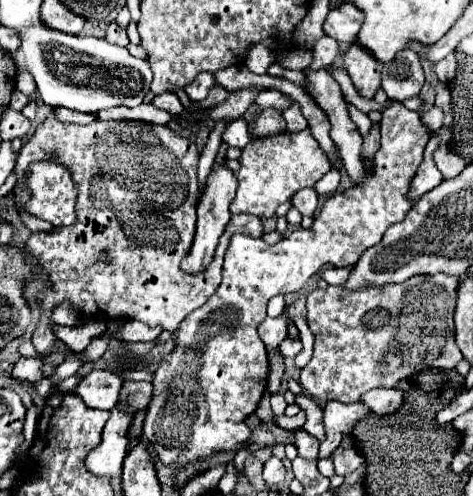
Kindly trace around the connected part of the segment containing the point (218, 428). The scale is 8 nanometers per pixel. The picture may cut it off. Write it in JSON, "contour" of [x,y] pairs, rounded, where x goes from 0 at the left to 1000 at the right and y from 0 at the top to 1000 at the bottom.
{"contour":[[[833,208],[808,228],[808,292],[791,313],[791,353],[770,365],[770,373],[744,377],[727,389],[702,393],[677,433],[664,442],[655,462],[626,462],[613,478],[600,478],[584,494],[562,494],[554,482],[533,482],[499,470],[478,502],[469,571],[457,591],[431,611],[423,623],[406,627],[381,655],[376,679],[364,712],[355,712],[338,740],[326,752],[326,792],[309,821],[304,869],[300,877],[313,885],[334,921],[359,942],[385,942],[419,921],[440,921],[457,909],[495,909],[524,881],[529,861],[516,853],[524,837],[533,837],[554,804],[567,760],[567,716],[562,696],[545,675],[545,655],[562,643],[562,615],[579,595],[630,587],[655,558],[664,558],[685,534],[727,538],[748,534],[765,510],[803,490],[816,462],[833,450],[846,450],[867,425],[871,409],[863,405],[867,365],[892,329],[896,296],[901,296],[901,264],[892,256],[888,232],[879,224],[858,220],[850,208]]]}

